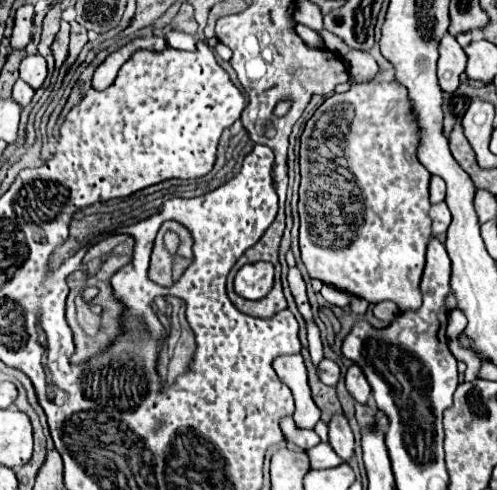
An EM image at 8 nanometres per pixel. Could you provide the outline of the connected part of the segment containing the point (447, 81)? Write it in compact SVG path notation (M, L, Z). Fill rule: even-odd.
M447 33L439 45L439 61L437 61L439 87L447 93L453 93L459 87L459 75L465 71L465 65L467 65L465 51Z

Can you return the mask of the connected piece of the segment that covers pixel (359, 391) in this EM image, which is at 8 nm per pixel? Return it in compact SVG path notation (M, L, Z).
M351 365L351 367L347 369L345 383L347 383L349 393L351 393L359 403L369 403L371 387L369 387L369 381L367 381L367 377L363 375L363 369L361 369L359 365Z

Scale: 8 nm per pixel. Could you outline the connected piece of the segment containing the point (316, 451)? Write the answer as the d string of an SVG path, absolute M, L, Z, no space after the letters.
M329 443L315 445L313 449L307 451L307 455L309 455L311 469L329 469L343 463L343 459L339 459L339 455L329 447Z

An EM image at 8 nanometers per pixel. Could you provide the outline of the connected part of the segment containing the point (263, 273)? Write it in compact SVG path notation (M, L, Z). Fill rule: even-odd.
M265 261L243 266L234 278L235 292L249 300L264 298L271 290L271 285L273 285L273 265Z

